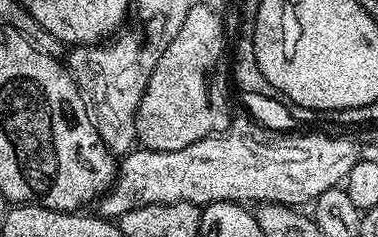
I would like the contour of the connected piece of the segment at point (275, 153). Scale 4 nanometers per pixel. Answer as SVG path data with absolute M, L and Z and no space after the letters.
M235 118L221 135L188 145L188 149L175 151L148 151L131 149L121 156L116 167L114 182L97 200L97 214L103 219L117 221L132 209L153 203L242 203L255 199L255 204L280 203L283 207L301 208L301 203L313 204L328 189L339 186L360 158L359 144L350 139L337 139L334 135L285 135L270 127L261 127L250 119Z

